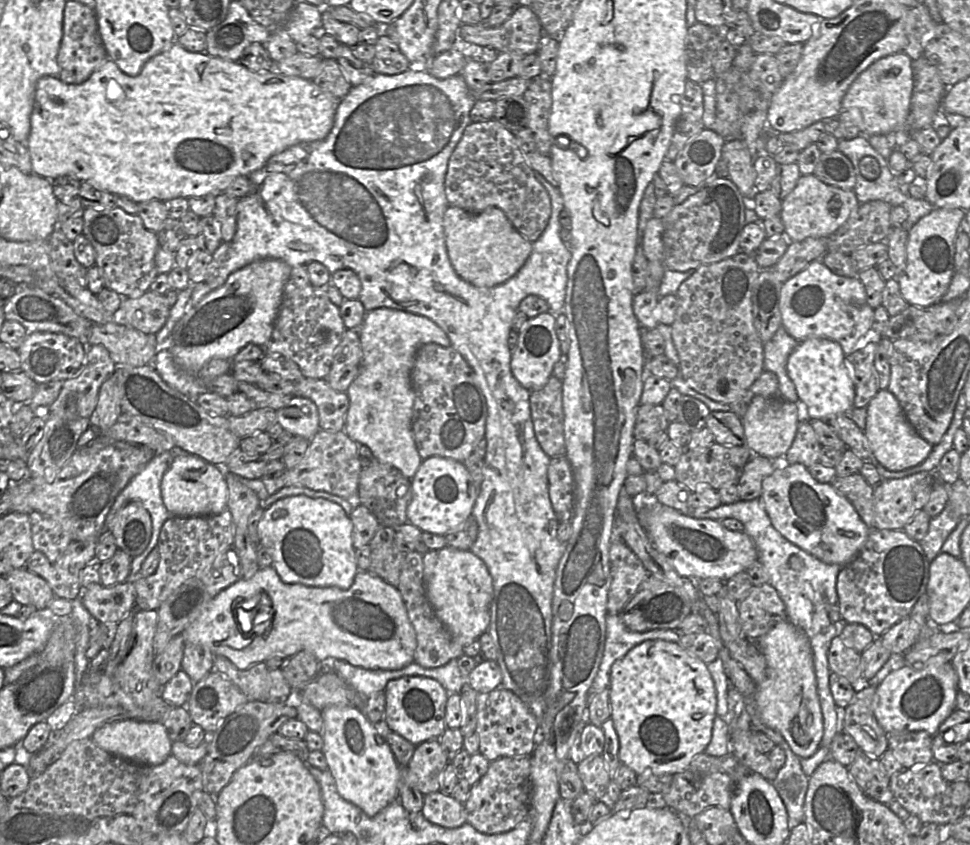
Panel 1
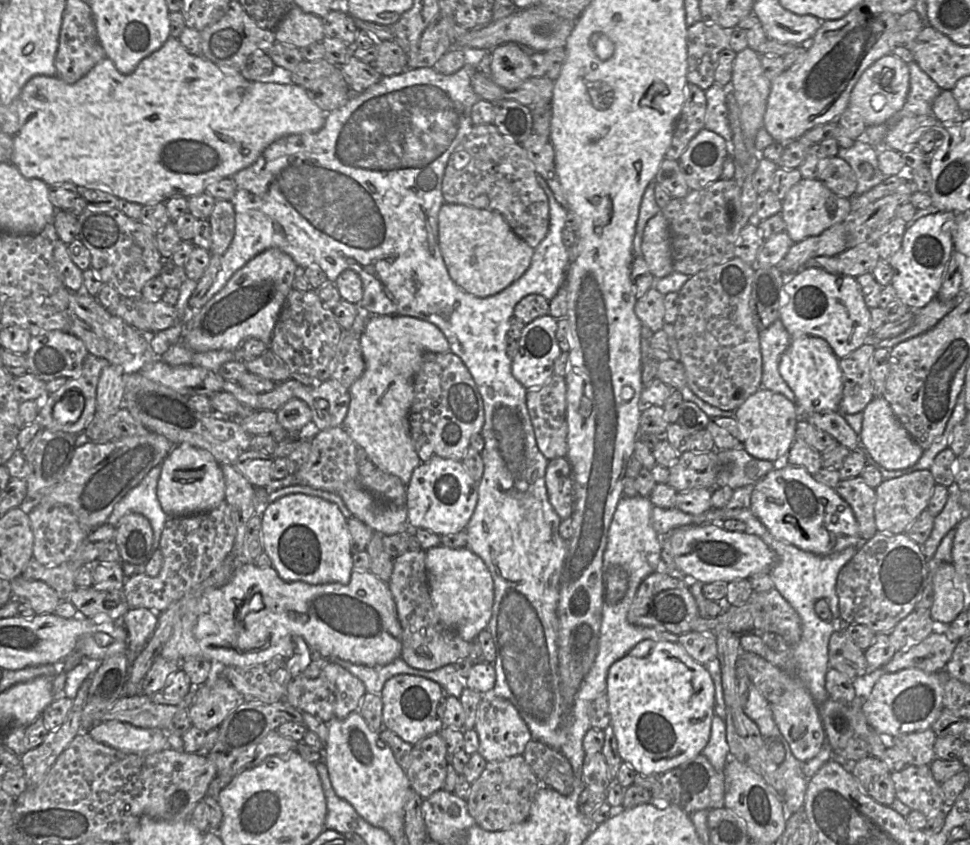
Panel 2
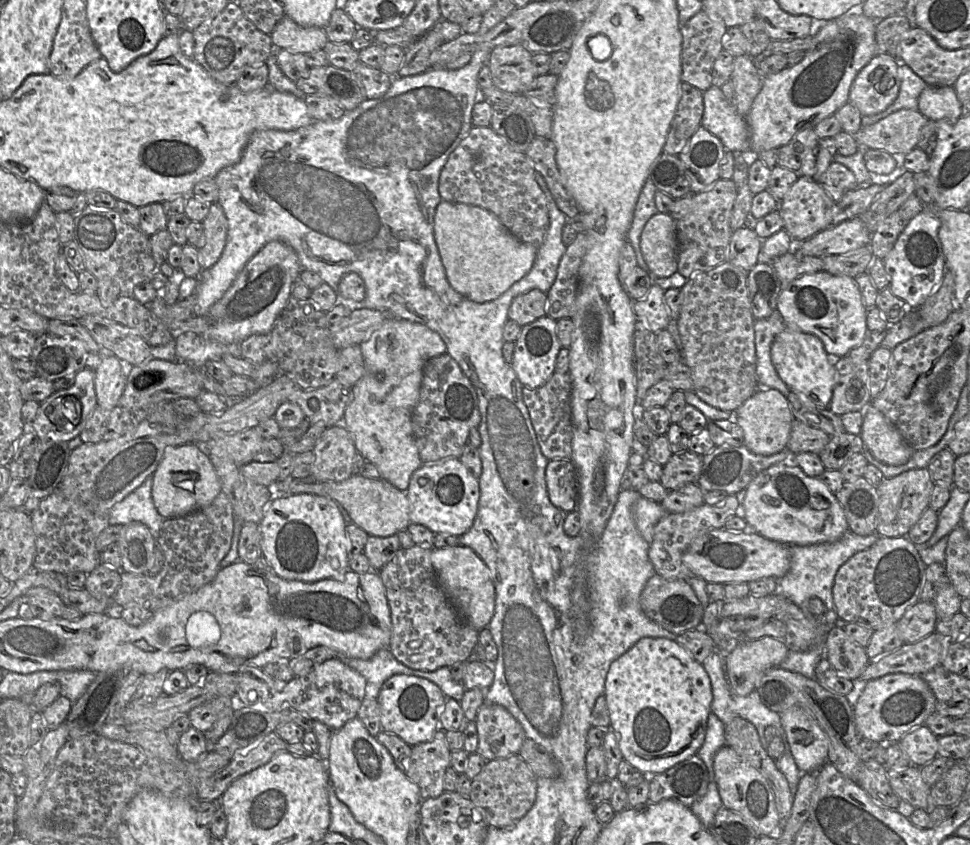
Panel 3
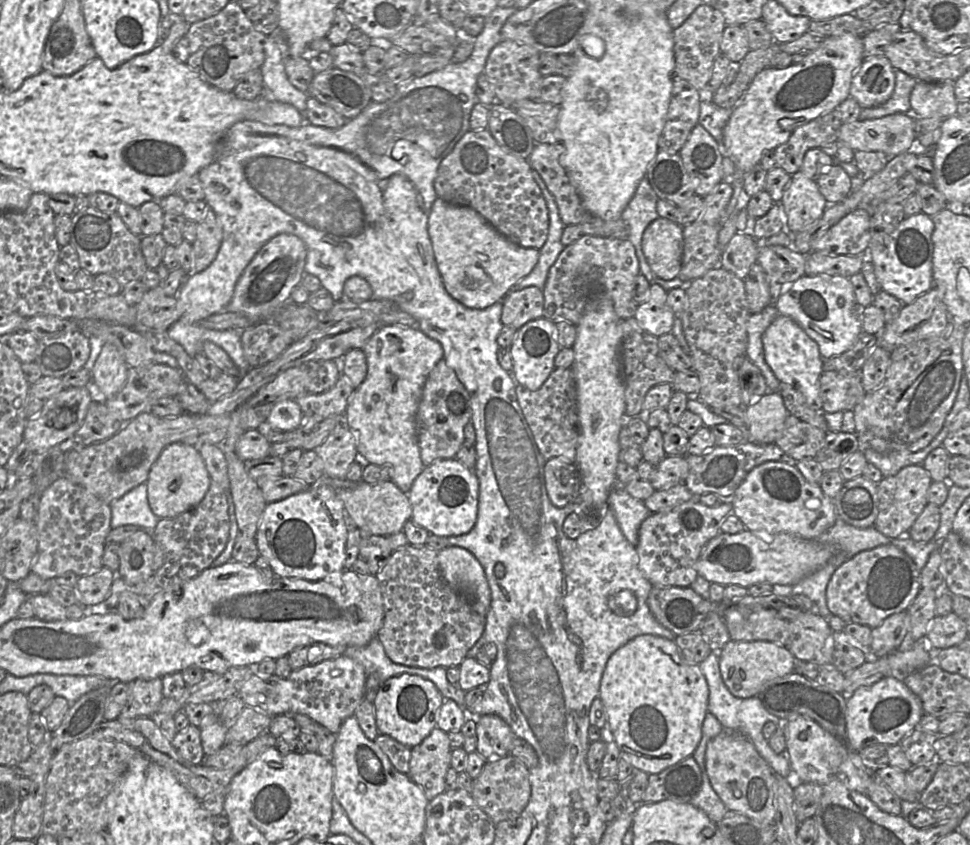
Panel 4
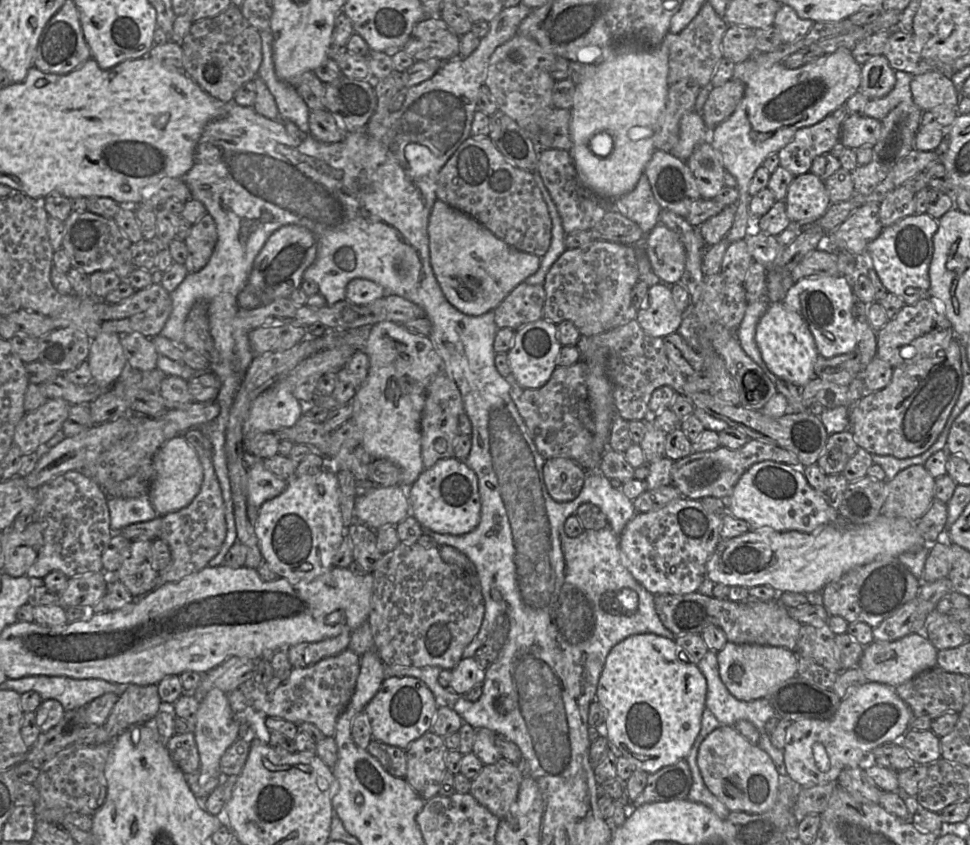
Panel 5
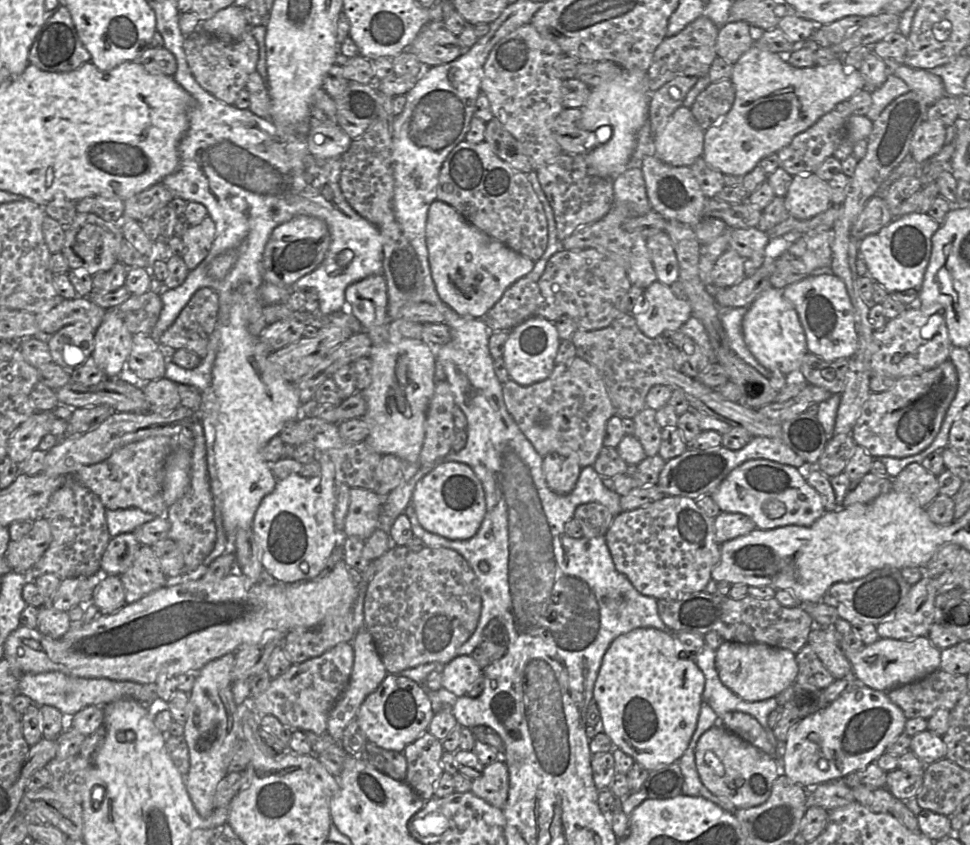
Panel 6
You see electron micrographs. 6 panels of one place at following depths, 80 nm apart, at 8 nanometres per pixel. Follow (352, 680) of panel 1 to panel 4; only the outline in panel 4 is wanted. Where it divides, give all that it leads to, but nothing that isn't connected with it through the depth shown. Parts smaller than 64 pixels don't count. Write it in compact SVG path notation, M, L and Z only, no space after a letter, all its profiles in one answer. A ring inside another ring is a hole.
M373 638L362 647L347 646L343 655L361 664L366 675L376 674L380 682L385 682L400 673L406 673L409 669L408 666L392 662L377 638Z

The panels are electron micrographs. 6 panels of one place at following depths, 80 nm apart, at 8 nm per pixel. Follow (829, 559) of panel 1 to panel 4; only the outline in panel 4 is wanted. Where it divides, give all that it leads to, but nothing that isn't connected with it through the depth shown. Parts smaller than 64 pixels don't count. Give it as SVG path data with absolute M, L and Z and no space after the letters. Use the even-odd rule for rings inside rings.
M768 461L753 468L731 497L731 503L732 513L742 521L745 528L752 532L762 532L763 535L789 533L817 540L838 519L834 500L823 493L820 484L808 482L796 466L780 461Z

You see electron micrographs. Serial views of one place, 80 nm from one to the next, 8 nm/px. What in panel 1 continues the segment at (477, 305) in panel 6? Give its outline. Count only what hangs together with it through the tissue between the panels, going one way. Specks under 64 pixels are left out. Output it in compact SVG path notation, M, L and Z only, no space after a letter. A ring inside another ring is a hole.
M449 205L443 219L447 253L460 278L478 288L492 288L512 278L532 252L532 242L522 236L497 207L471 213Z

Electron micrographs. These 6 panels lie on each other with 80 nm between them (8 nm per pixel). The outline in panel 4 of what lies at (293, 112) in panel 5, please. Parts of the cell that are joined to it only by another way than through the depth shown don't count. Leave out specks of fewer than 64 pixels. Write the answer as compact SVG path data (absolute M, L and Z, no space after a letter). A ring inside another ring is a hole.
M272 36L266 37L265 60L260 69L263 75L263 86L271 94L273 100L291 104L305 116L308 94L298 90L289 81L283 54Z

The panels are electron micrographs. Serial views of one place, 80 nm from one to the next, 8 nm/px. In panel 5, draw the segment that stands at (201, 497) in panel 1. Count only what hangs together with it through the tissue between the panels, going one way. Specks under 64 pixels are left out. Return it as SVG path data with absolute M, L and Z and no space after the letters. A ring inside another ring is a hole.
M183 435L167 440L153 459L154 476L148 493L158 515L176 512L188 506L199 493L203 481L203 468L196 450Z

